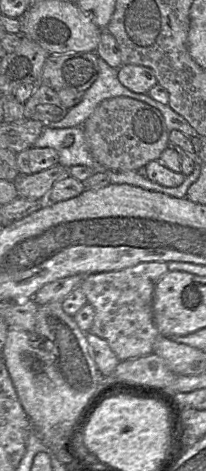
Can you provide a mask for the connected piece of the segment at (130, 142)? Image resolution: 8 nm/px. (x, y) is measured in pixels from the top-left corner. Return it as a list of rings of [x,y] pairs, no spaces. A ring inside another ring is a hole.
[[[125,96],[103,100],[81,127],[95,160],[107,169],[117,172],[137,171],[149,162],[159,160],[161,154],[170,145],[170,131],[166,126],[163,115],[156,108]]]

